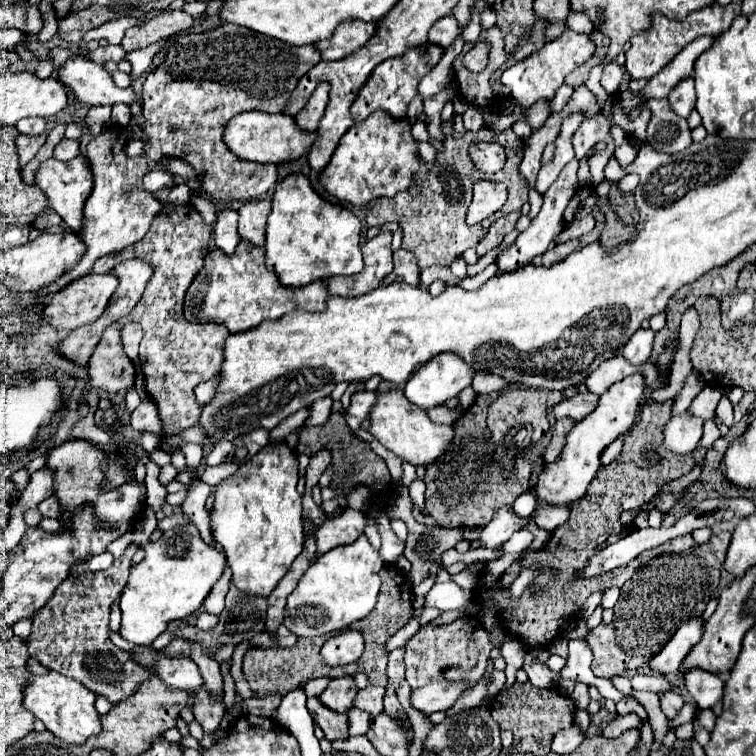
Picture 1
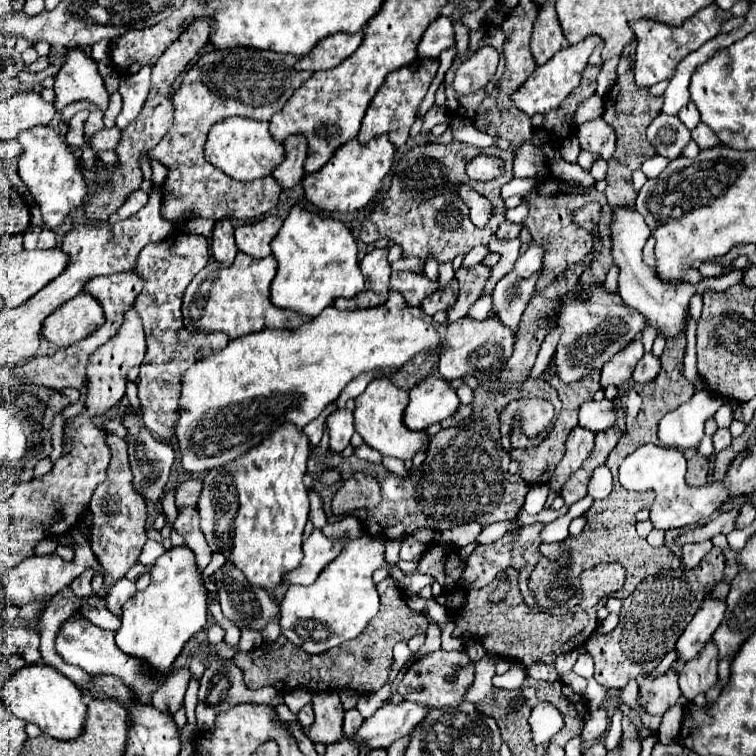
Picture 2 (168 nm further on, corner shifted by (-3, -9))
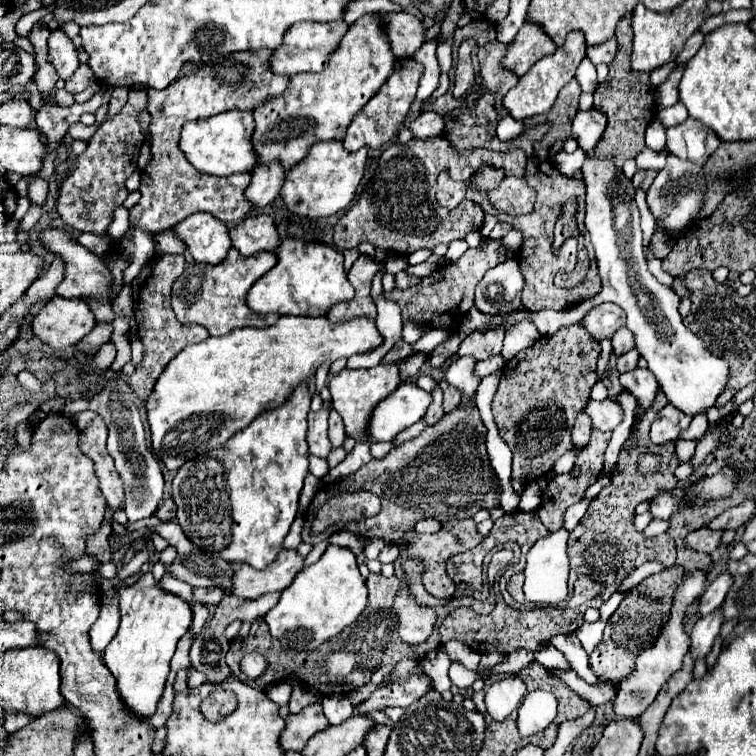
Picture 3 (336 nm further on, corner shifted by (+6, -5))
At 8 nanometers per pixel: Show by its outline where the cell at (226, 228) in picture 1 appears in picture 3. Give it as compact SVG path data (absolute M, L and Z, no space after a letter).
M194 213L174 229L188 245L194 261L216 265L224 261L230 245L228 227L210 213Z

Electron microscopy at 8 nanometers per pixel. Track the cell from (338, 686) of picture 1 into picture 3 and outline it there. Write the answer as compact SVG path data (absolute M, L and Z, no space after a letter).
M312 703L300 713L290 713L286 717L286 729L280 737L280 745L284 745L284 751L300 751L306 747L310 737L314 737L318 731L324 731L326 727L330 727L330 723L322 713L322 705Z

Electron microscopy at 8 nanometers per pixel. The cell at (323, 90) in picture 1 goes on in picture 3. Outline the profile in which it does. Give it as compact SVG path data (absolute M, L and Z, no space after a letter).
M280 161L256 165L256 169L252 171L252 181L246 189L246 197L252 201L254 207L264 207L272 203L278 197L280 187L284 185L284 177L286 169Z

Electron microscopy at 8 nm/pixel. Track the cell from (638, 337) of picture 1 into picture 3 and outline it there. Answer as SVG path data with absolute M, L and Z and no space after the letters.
M636 367L628 373L622 373L620 383L626 391L630 391L638 399L640 409L646 409L648 405L652 405L656 393L660 389L656 377L652 377L652 371L650 369L640 369L640 367Z

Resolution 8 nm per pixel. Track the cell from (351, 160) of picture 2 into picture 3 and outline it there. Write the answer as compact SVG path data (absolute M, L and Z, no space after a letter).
M322 141L320 145L312 147L312 153L308 153L308 157L300 161L300 165L292 167L286 173L286 181L280 195L292 213L310 219L326 219L352 203L356 189L364 177L366 159L368 147L348 153L342 141Z

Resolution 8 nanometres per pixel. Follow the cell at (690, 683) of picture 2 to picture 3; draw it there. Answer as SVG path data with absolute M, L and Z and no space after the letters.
M716 609L716 613L710 613L708 617L700 617L696 623L694 623L694 629L690 633L690 657L694 661L698 659L704 659L708 655L708 651L712 649L718 633L720 633L720 609Z

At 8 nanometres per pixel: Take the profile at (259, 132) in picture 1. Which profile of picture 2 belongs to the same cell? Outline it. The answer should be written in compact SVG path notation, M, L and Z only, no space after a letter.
M229 117L229 119L217 121L217 125L209 129L209 135L205 141L205 159L213 167L221 169L225 175L237 181L253 181L253 179L271 175L273 169L283 161L283 157L285 157L283 145L271 137L267 121Z

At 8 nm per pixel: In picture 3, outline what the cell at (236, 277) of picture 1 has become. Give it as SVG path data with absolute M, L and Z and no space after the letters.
M230 249L226 259L218 265L206 263L190 263L182 277L176 279L172 287L172 309L176 319L182 325L202 325L210 331L210 335L228 335L234 329L242 329L254 325L258 315L248 307L246 295L250 287L260 279L266 271L276 265L276 255L272 251L262 251L250 257L240 255L236 249Z

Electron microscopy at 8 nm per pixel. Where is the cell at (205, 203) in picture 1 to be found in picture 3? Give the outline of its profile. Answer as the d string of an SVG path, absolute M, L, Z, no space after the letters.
M174 229L156 235L156 255L158 253L184 253L186 243L176 235Z

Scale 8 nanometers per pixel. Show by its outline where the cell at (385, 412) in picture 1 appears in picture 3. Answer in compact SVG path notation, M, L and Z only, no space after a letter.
M376 365L372 369L342 369L338 377L334 377L330 381L330 393L332 393L332 405L334 409L340 413L344 427L346 427L346 435L350 435L354 441L370 441L368 437L368 425L370 425L370 417L372 411L376 409L376 405L380 403L380 399L384 397L382 391L396 391L396 387L400 385L400 373L398 373L398 365Z

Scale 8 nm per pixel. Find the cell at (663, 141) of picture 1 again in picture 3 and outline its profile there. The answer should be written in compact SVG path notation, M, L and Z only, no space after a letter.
M658 117L650 121L646 127L646 147L650 149L664 149L666 147L666 127L660 123Z

